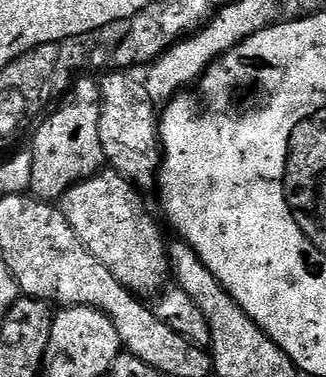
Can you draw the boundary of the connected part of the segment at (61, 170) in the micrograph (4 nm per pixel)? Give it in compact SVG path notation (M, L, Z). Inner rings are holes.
M83 74L63 100L63 105L40 126L31 140L29 151L30 195L48 202L62 201L73 185L89 179L104 167L99 119L101 118L100 81Z

